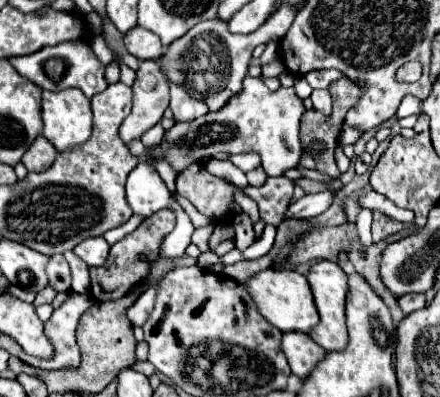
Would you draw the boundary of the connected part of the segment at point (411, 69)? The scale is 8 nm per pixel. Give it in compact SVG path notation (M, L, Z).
M407 62L395 72L395 78L401 82L415 82L419 76L421 76L421 64L417 62Z

